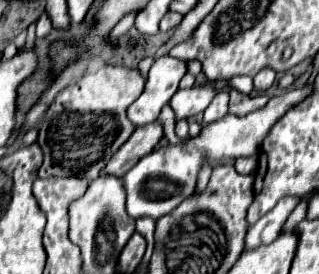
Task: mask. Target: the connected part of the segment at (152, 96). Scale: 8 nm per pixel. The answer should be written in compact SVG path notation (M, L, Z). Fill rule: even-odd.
M172 56L158 58L146 78L146 88L142 96L128 108L128 120L138 128L154 122L162 106L178 90L180 78L186 74L186 62Z

